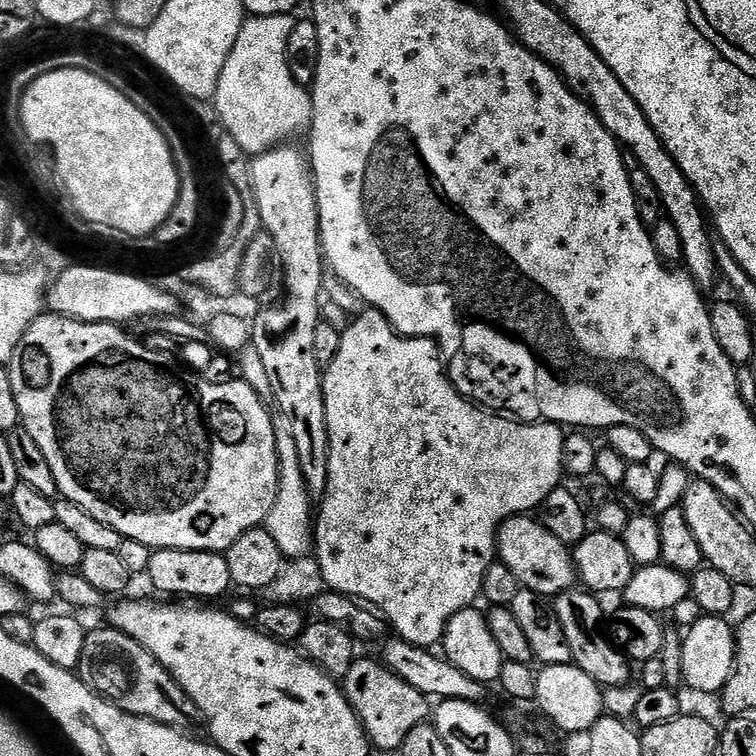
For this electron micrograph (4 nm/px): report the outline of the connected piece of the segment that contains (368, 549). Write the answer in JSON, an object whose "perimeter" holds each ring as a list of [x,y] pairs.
{"perimeter":[[[366,310],[361,316],[355,317],[351,321],[348,329],[340,334],[340,345],[338,346],[338,354],[334,357],[334,362],[330,362],[323,369],[324,377],[324,405],[326,406],[326,422],[328,423],[328,449],[330,450],[330,470],[328,471],[328,481],[326,482],[326,490],[322,499],[318,504],[318,515],[314,520],[314,557],[321,566],[322,578],[325,585],[331,591],[339,592],[341,596],[351,596],[365,605],[371,606],[373,609],[379,610],[386,617],[387,623],[390,625],[397,637],[406,642],[410,642],[419,648],[431,649],[433,646],[439,645],[444,638],[444,631],[450,622],[450,618],[454,618],[454,614],[458,614],[463,608],[475,605],[478,597],[484,591],[484,579],[486,578],[486,570],[497,559],[496,535],[500,533],[500,525],[505,524],[512,516],[523,516],[532,514],[539,509],[543,500],[545,500],[555,488],[561,487],[562,481],[565,479],[564,471],[564,438],[565,429],[558,424],[550,424],[547,422],[521,422],[515,418],[509,418],[504,414],[497,414],[471,400],[467,396],[460,395],[460,391],[452,384],[452,379],[448,376],[446,361],[441,353],[439,344],[435,340],[428,339],[427,336],[402,336],[395,332],[390,323],[381,312],[375,310]]]}

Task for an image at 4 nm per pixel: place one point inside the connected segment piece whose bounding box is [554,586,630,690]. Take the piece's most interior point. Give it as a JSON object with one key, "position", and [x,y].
{"position":[579,613]}

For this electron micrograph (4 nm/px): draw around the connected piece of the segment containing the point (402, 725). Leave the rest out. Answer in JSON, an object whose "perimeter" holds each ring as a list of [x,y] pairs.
{"perimeter":[[[356,659],[350,666],[350,674],[344,676],[342,687],[373,749],[395,753],[406,742],[406,734],[429,719],[429,697],[414,690],[410,682],[402,682],[402,678],[398,678],[398,674],[391,672],[379,659]]]}

